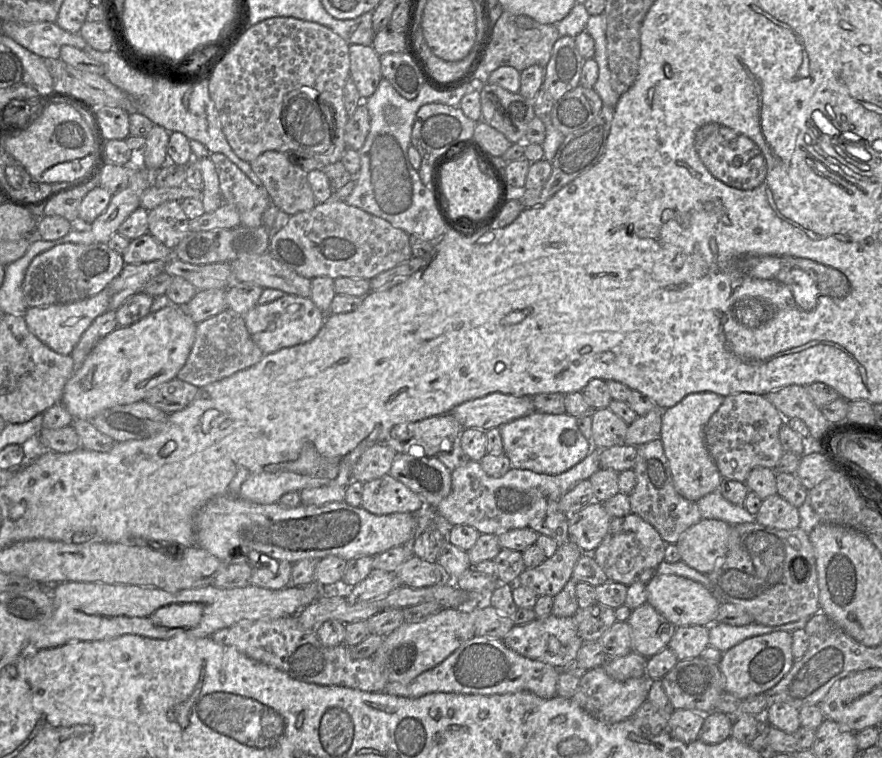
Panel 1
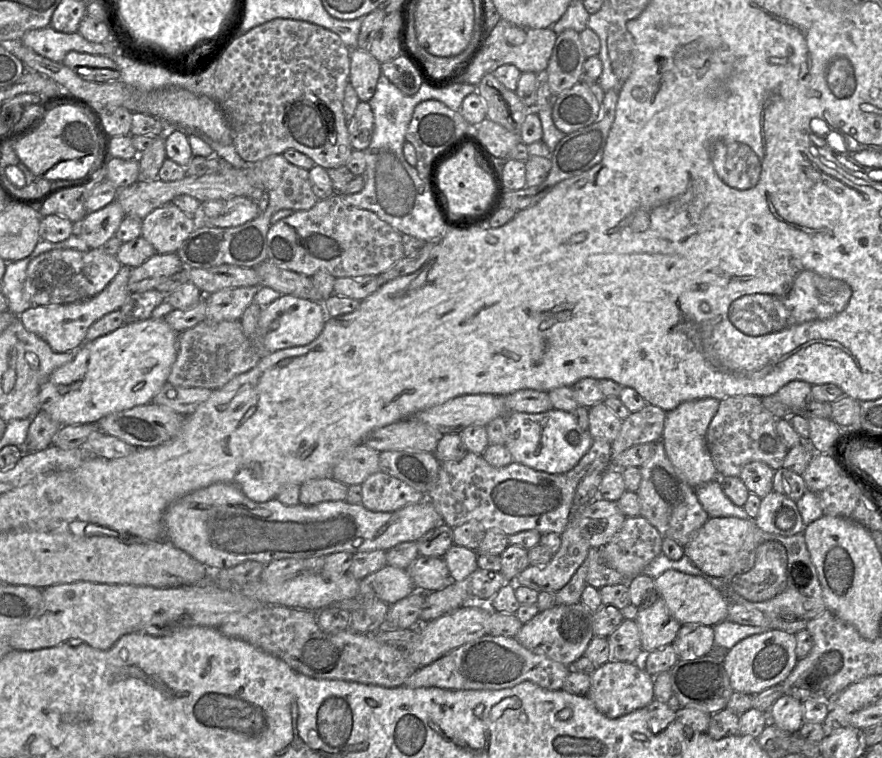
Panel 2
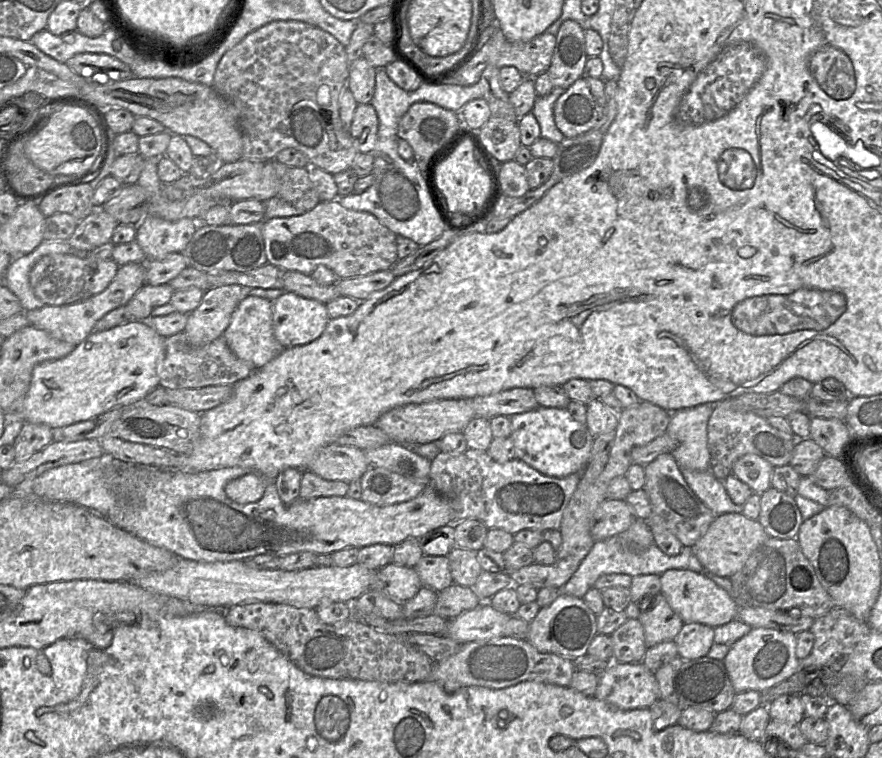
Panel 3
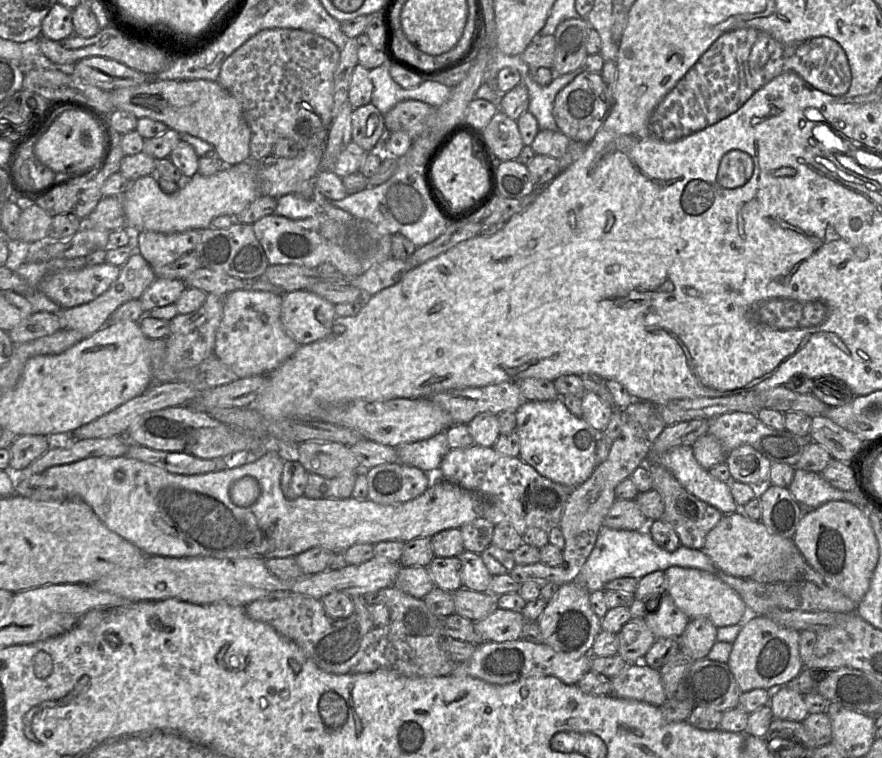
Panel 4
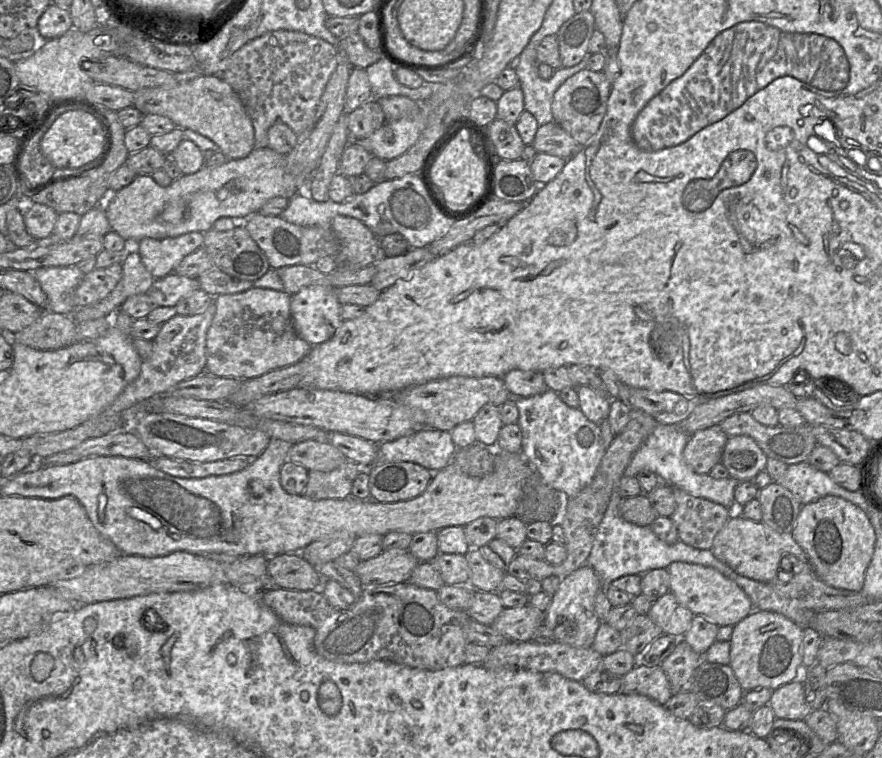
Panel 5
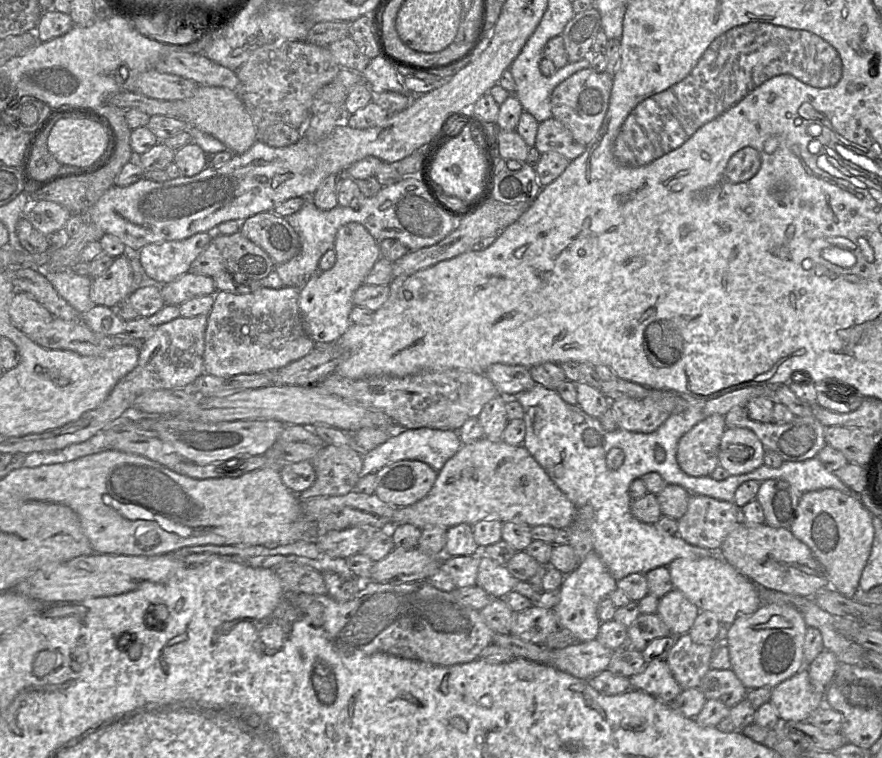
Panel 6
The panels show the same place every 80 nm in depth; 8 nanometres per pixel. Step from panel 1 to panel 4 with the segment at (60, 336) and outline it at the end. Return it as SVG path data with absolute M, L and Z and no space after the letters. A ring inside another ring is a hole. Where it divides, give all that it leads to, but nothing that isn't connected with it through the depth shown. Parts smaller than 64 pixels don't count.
M133 253L132 256L120 268L118 278L111 284L107 291L96 299L72 308L61 309L57 313L62 329L72 329L81 332L85 338L89 337L102 327L104 327L112 313L122 304L139 299L143 292L156 280L153 268L139 254Z

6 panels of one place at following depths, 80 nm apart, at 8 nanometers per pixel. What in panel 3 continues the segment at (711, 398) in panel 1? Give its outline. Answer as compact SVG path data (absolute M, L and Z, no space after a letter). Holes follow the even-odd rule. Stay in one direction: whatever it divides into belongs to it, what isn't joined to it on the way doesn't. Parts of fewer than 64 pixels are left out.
M704 403L695 407L680 409L670 414L666 434L672 439L674 449L671 454L680 469L696 471L710 470L713 461L708 447L708 420L716 403Z

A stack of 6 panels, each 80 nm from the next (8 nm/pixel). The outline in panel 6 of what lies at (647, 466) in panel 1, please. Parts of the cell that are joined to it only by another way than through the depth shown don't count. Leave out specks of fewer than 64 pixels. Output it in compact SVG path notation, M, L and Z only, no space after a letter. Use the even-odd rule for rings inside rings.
M691 495L686 513L677 520L678 535L687 543L711 550L719 550L728 534L740 523L741 509L734 502L703 495Z

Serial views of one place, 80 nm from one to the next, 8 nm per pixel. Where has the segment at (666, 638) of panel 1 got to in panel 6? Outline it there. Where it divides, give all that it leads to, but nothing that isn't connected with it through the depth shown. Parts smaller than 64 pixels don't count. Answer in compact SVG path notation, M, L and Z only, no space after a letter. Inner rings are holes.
M674 588L659 600L657 612L673 636L689 633L700 609Z

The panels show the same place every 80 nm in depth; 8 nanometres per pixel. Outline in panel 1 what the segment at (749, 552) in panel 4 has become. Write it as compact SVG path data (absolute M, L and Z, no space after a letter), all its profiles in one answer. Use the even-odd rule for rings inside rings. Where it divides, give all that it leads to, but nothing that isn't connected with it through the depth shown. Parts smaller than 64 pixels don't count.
M701 519L684 531L675 544L681 561L703 574L709 574L725 557L731 525L722 520Z

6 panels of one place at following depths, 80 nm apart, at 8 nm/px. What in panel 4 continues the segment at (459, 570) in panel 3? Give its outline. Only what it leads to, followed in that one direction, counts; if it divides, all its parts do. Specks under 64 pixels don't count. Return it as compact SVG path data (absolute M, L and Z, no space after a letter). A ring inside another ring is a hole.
M464 550L457 557L461 562L462 587L477 592L488 592L492 575L486 568L480 554Z

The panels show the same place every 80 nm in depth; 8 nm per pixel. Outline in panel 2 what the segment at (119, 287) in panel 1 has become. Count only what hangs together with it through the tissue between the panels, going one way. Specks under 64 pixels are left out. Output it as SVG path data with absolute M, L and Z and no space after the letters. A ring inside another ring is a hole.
M176 253L151 256L140 266L131 268L128 280L130 293L155 289L156 285L183 268Z

